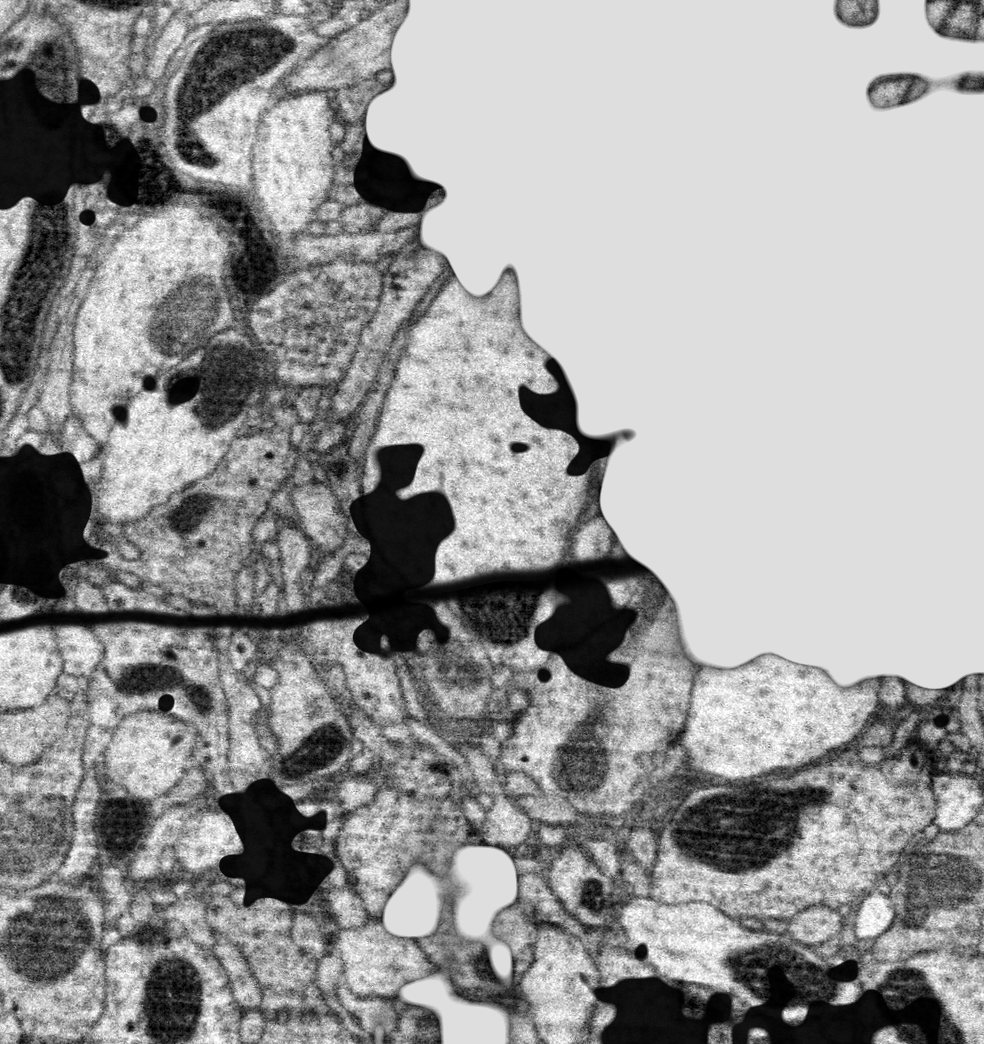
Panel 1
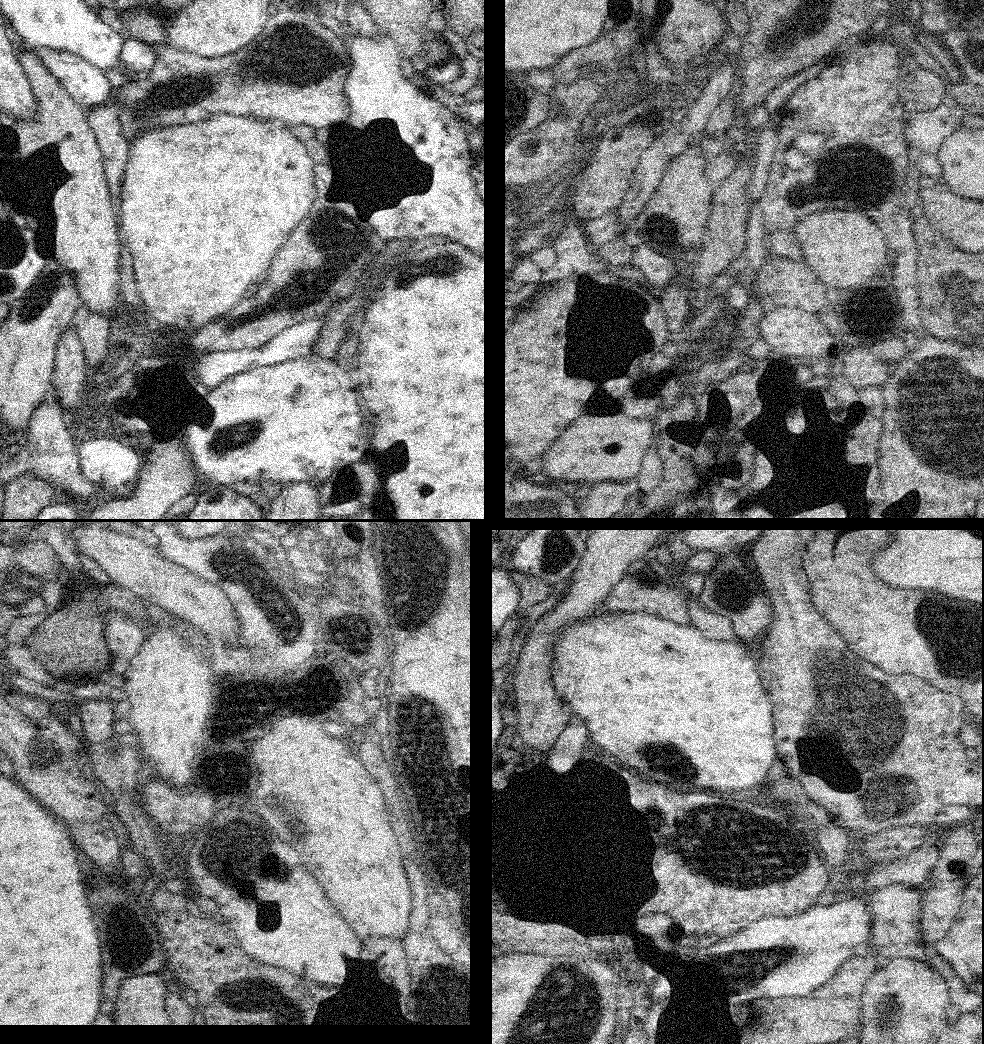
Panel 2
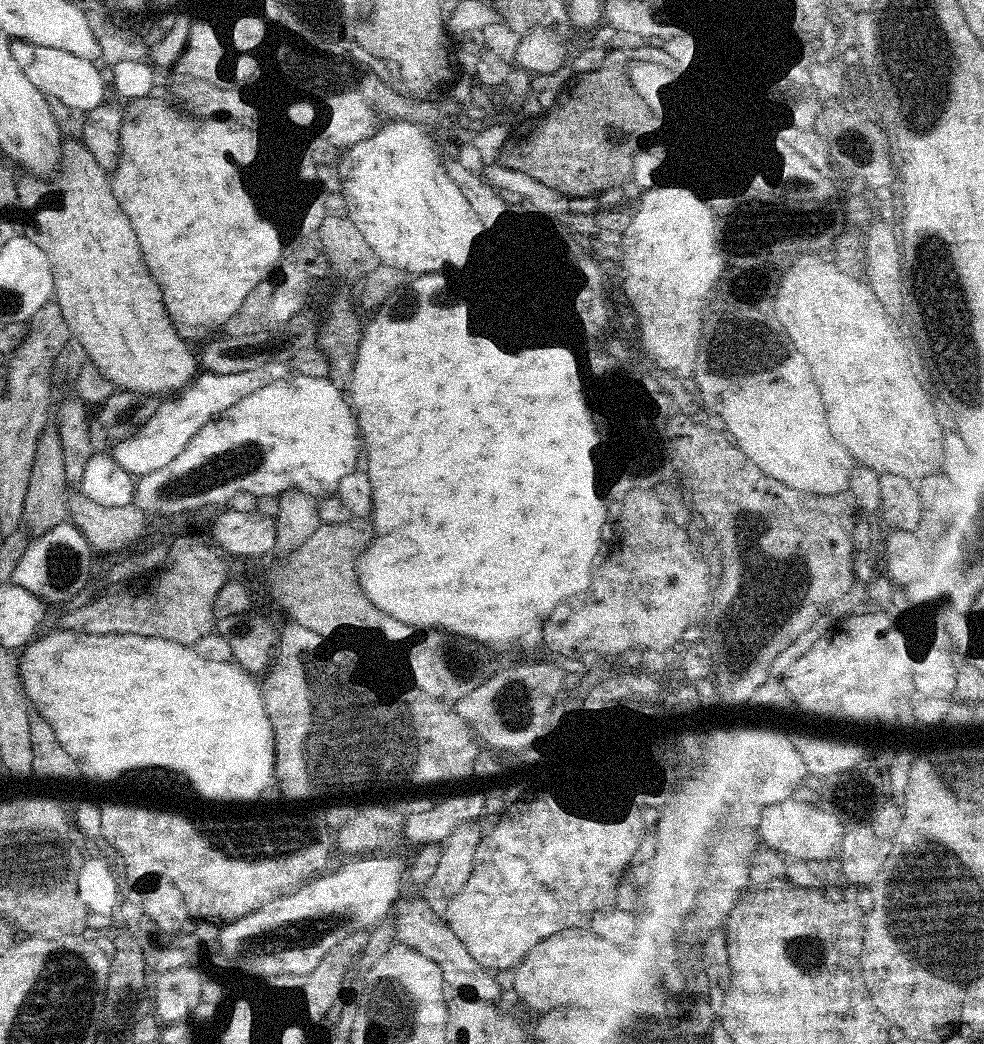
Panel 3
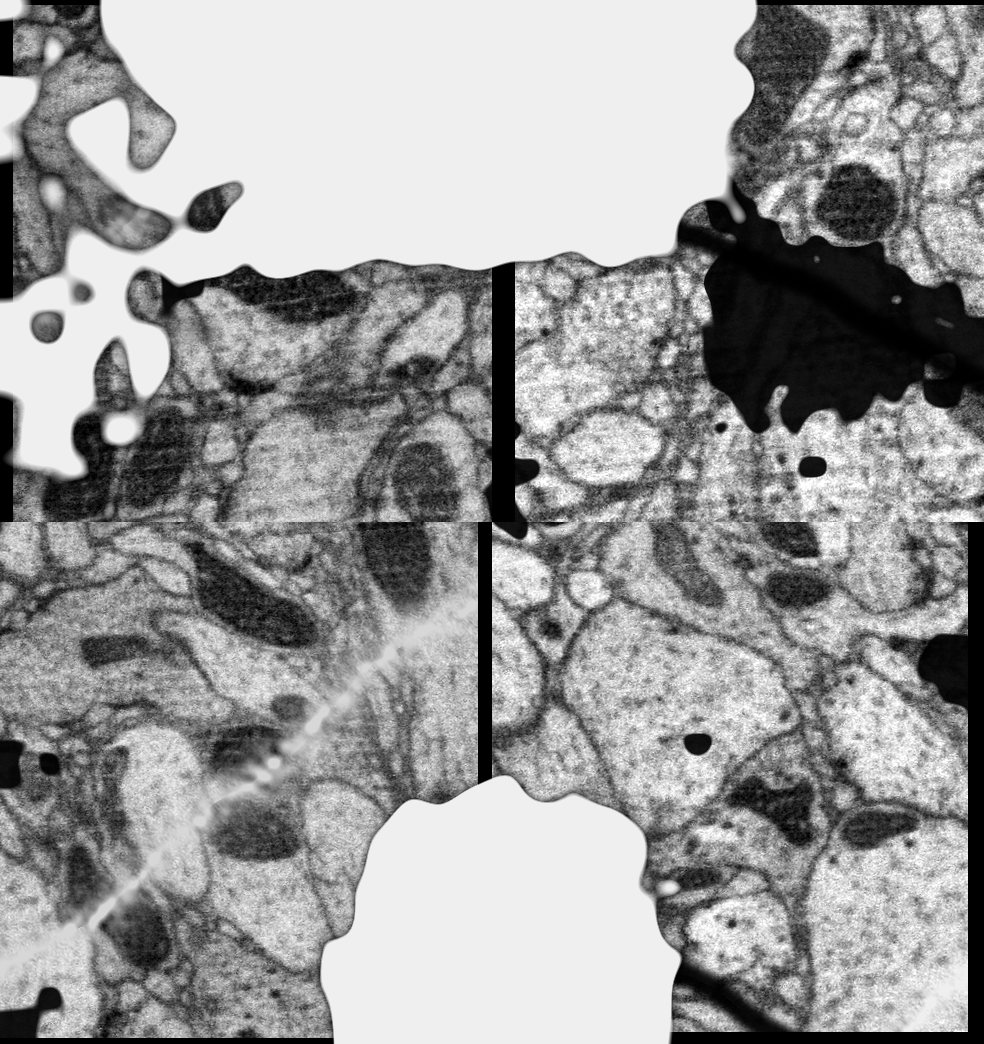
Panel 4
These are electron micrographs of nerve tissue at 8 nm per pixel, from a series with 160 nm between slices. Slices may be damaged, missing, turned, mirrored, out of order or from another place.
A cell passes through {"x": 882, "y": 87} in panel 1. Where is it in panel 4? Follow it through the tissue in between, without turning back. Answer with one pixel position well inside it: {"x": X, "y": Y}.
{"x": 514, "y": 572}

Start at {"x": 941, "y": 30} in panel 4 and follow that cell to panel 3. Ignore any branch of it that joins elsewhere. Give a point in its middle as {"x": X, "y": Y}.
{"x": 906, "y": 559}

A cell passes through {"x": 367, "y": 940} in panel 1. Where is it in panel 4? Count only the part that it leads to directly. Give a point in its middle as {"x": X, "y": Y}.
{"x": 613, "y": 448}

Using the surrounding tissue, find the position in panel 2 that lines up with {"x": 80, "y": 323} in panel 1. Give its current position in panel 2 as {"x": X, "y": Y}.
{"x": 389, "y": 819}

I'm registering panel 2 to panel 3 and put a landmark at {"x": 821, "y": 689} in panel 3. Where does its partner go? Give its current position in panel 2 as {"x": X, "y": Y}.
{"x": 834, "y": 115}

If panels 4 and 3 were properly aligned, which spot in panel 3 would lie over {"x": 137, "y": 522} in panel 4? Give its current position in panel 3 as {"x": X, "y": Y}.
{"x": 651, "y": 6}

